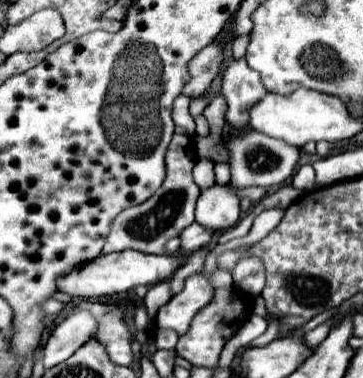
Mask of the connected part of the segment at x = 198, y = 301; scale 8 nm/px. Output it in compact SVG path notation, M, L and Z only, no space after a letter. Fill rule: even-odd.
M202 273L190 275L186 279L182 293L174 295L170 303L160 307L160 311L156 313L156 321L154 321L156 327L172 329L178 335L184 335L190 327L190 319L194 317L194 313L200 311L200 307L210 303L212 293L214 293L214 287L206 279L206 275Z

